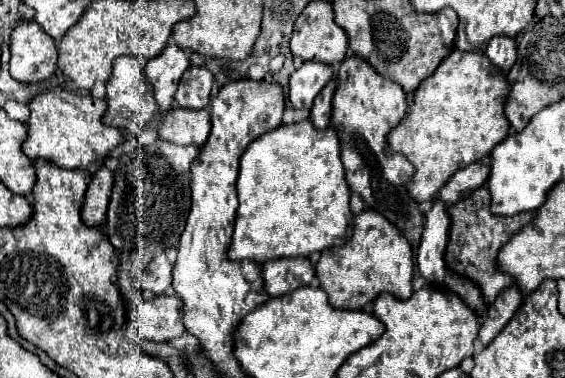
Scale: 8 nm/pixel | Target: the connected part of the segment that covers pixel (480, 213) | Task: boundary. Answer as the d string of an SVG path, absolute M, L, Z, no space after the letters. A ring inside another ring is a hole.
M482 184L478 190L474 190L468 198L452 204L448 208L448 214L450 214L452 226L450 226L450 238L448 238L448 246L446 246L446 254L444 254L446 266L448 266L448 270L476 282L482 290L484 302L492 304L494 298L514 282L514 278L510 274L500 270L498 252L534 216L494 216L490 212L490 192L488 192L486 184Z

